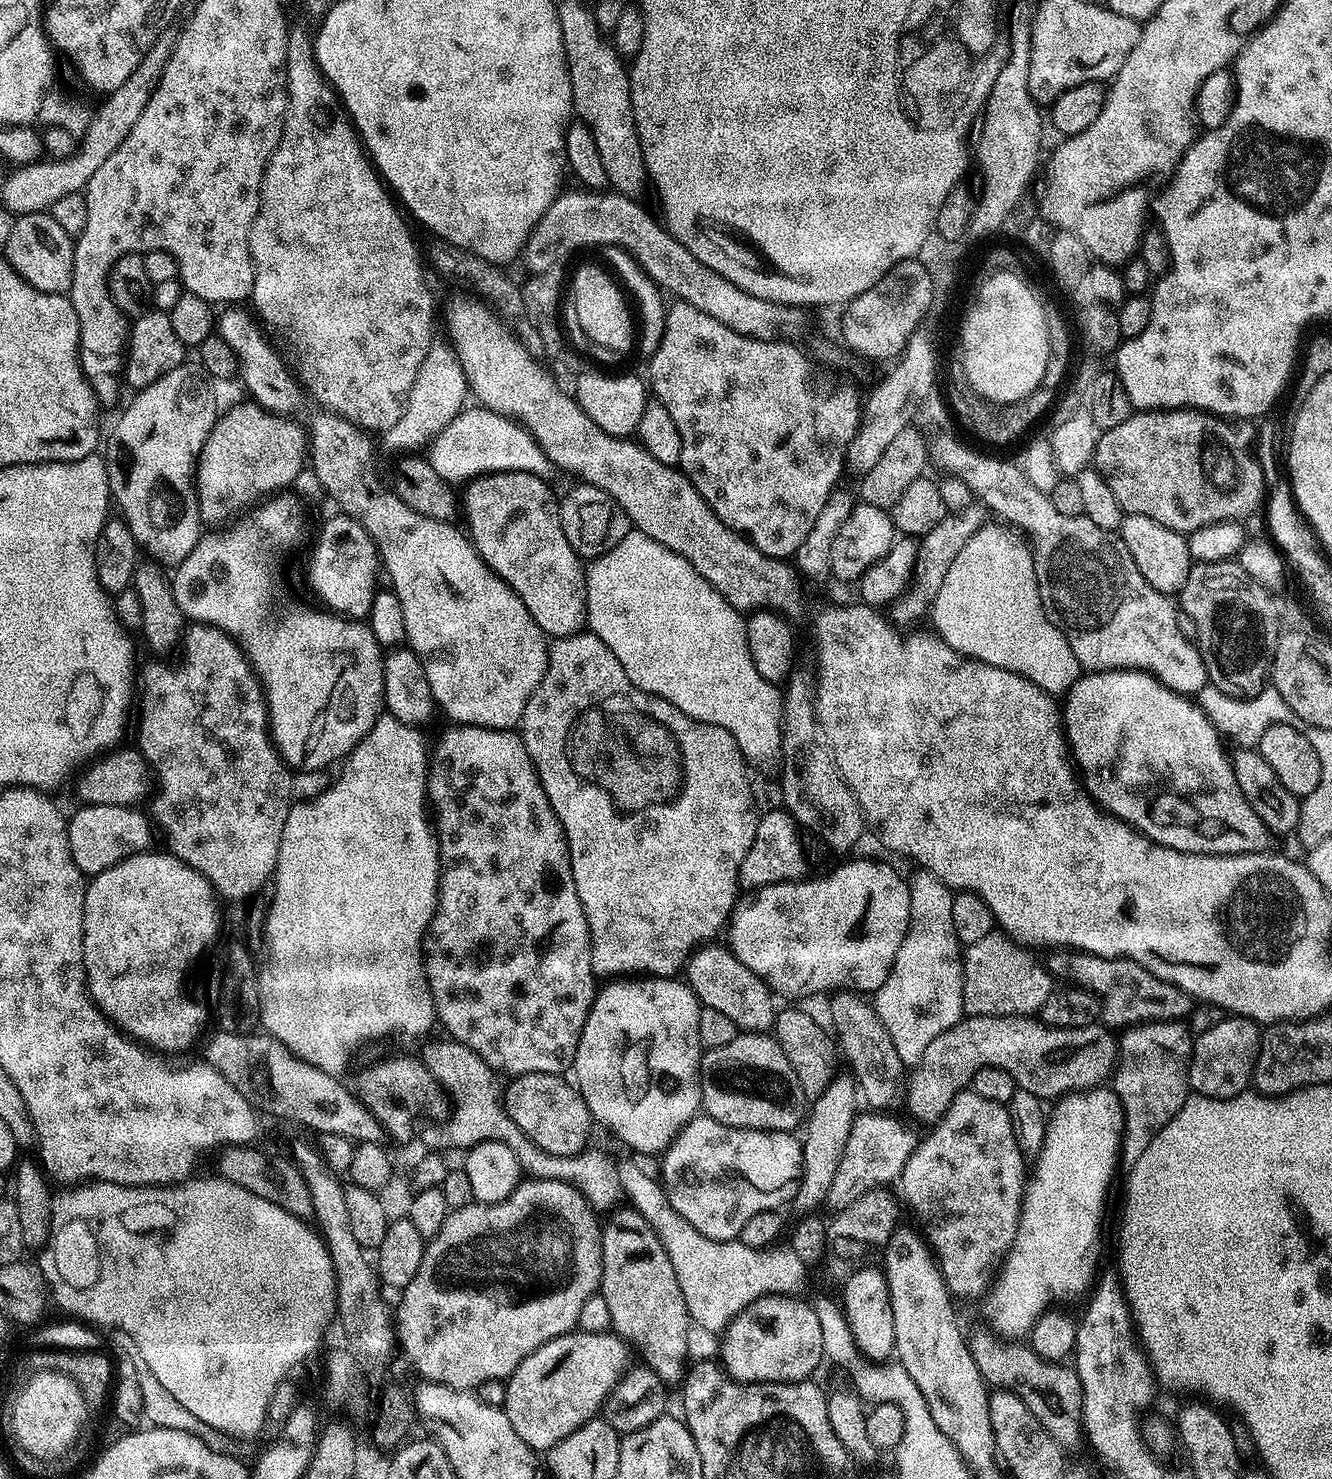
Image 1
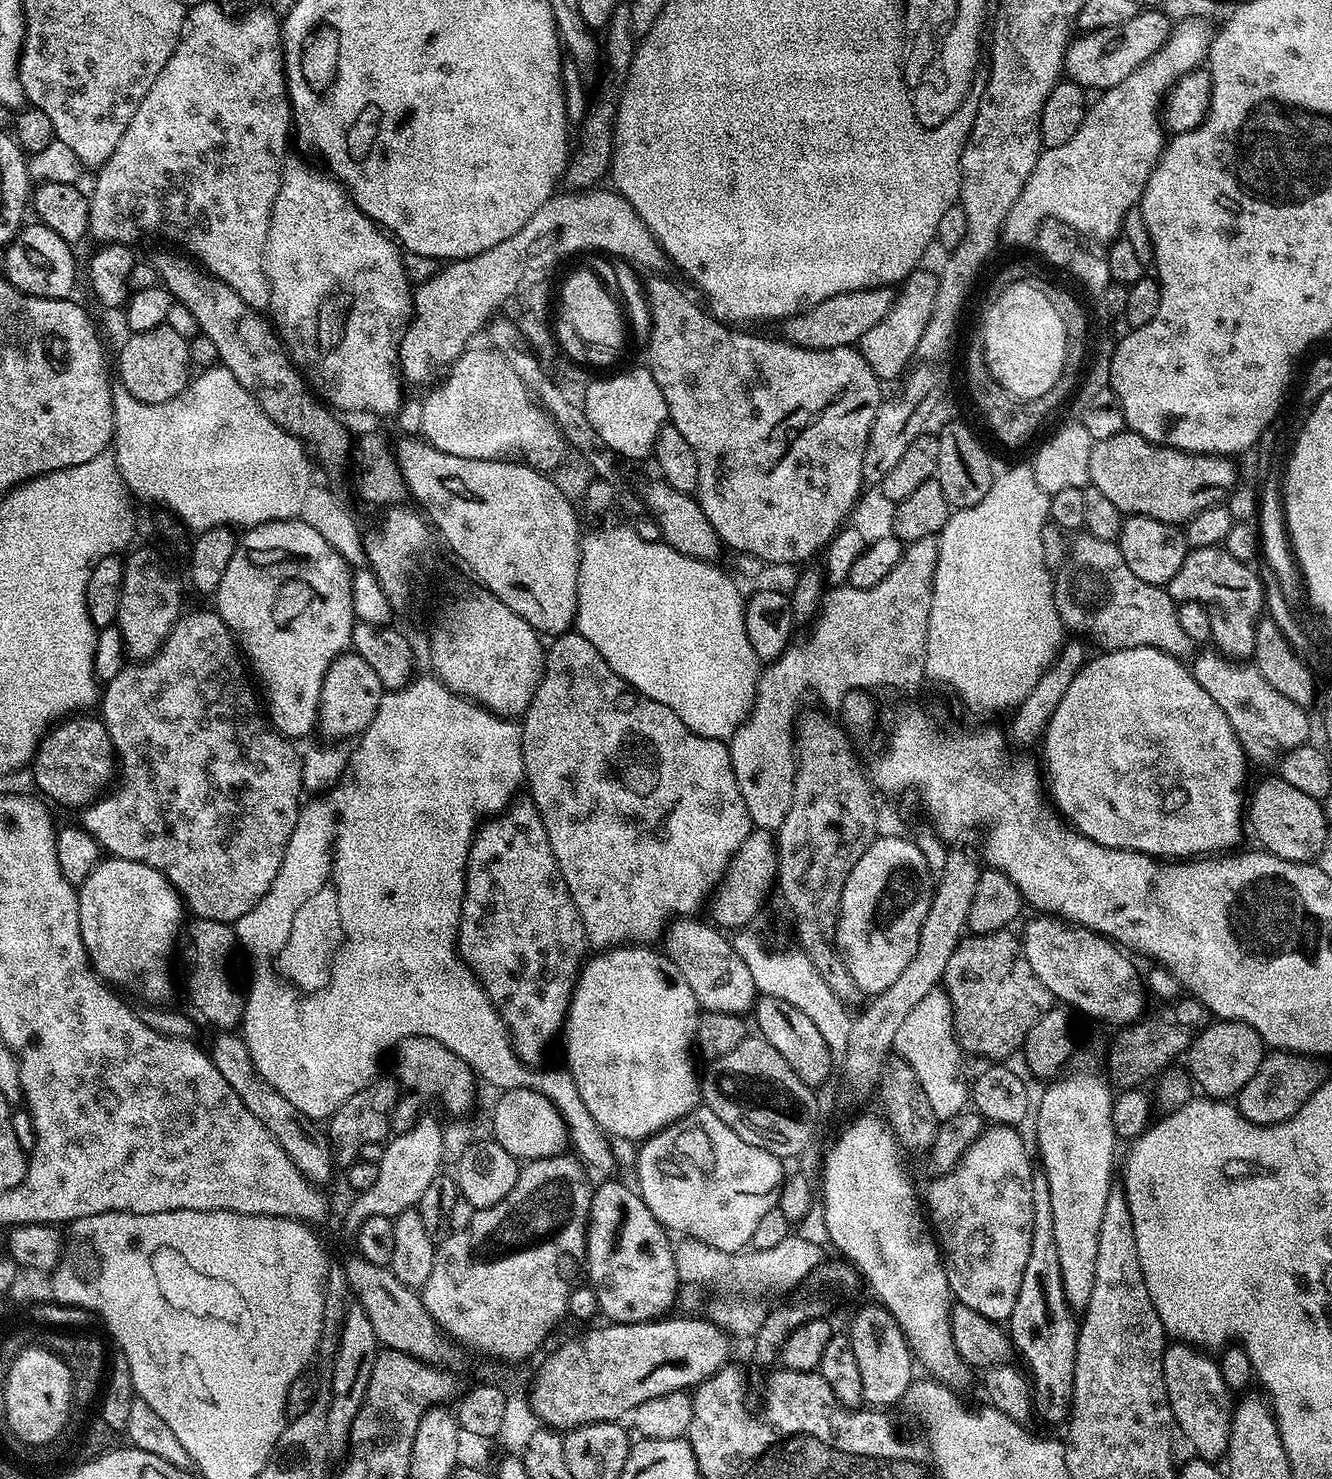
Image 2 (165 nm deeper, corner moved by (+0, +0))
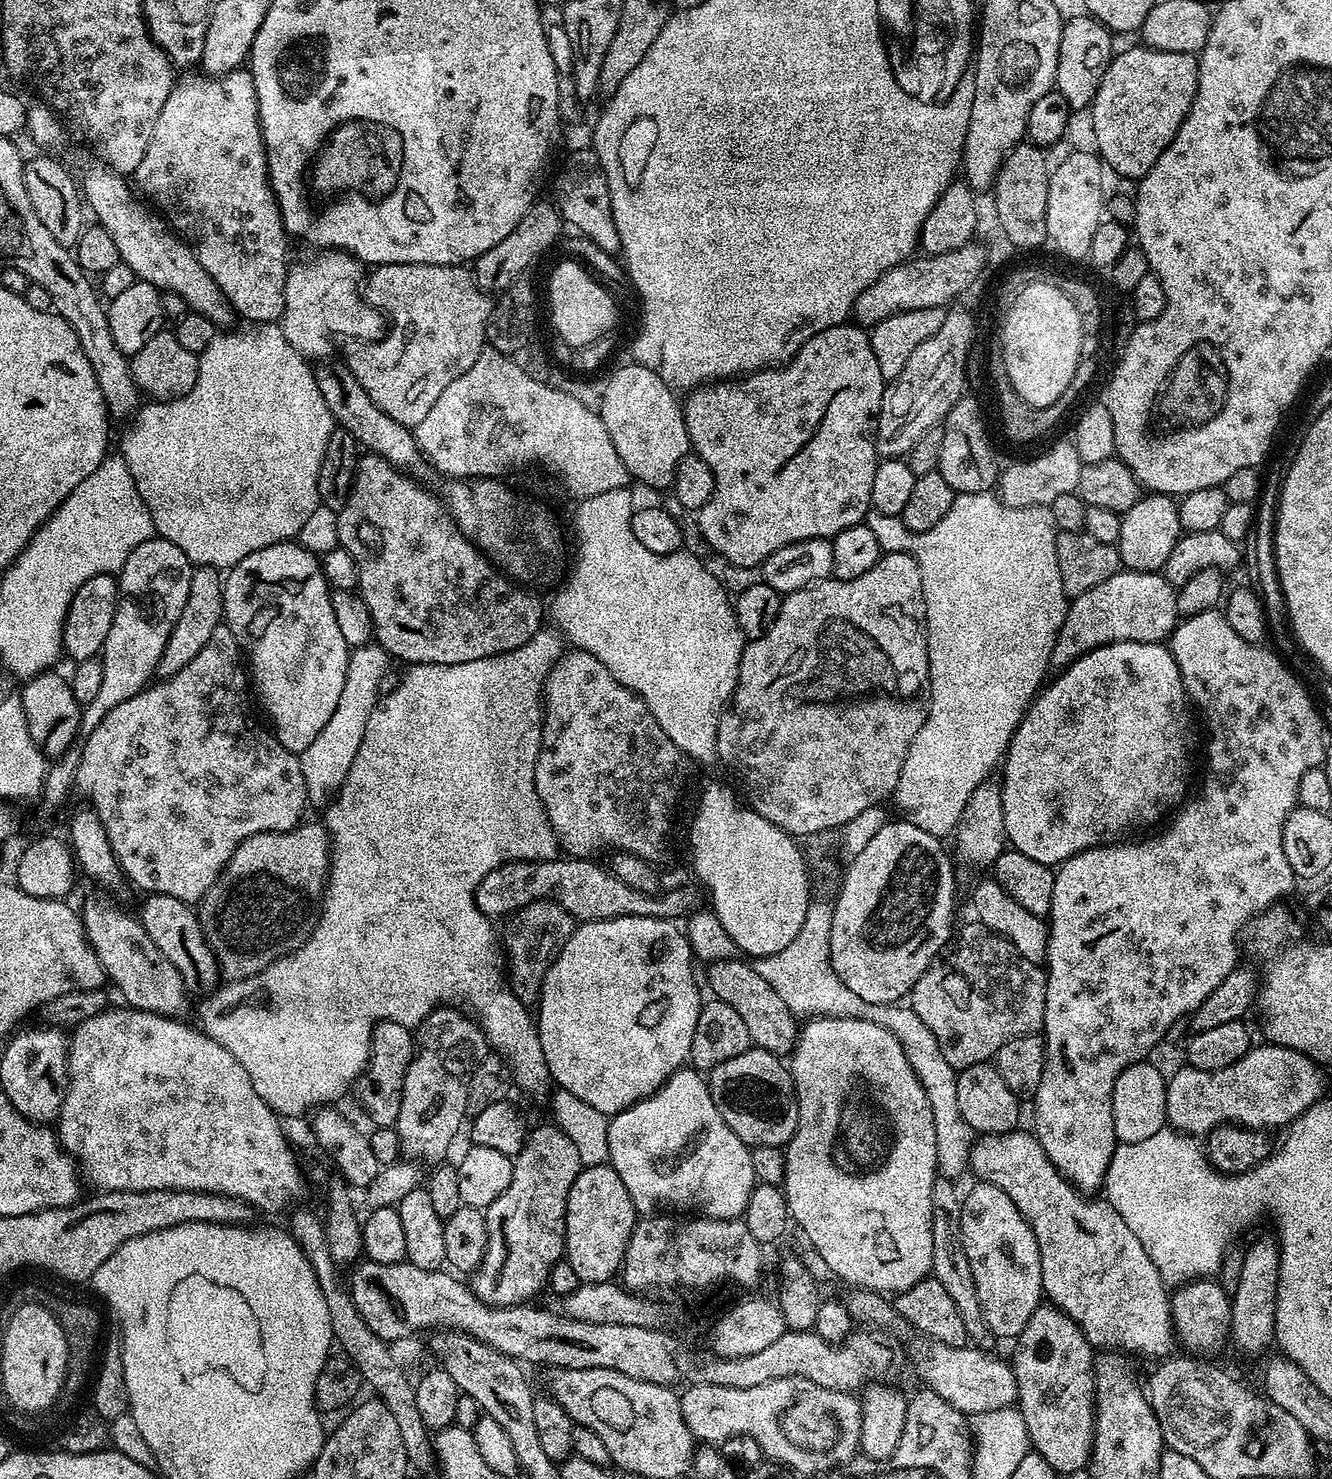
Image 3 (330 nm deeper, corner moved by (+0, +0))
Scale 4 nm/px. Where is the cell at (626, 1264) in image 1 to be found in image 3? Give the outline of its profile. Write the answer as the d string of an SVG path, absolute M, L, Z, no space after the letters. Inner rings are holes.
M590 1164L581 1167L578 1178L574 1178L574 1186L570 1186L566 1218L564 1219L564 1250L570 1266L574 1266L574 1274L585 1284L602 1284L613 1279L612 1276L621 1271L626 1254L628 1240L636 1228L638 1213L626 1186L622 1186L622 1178L611 1164Z

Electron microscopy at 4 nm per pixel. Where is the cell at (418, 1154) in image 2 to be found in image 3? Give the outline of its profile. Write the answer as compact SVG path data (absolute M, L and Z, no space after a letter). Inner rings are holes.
M456 1006L435 1008L419 1025L418 1046L426 1046L430 1050L414 1054L418 1062L412 1062L404 1076L394 1125L400 1135L400 1147L405 1157L416 1162L440 1160L447 1154L456 1131L461 1131L458 1118L466 1118L469 1111L468 1085L474 1071L472 1064L478 1060L472 1050L483 1053L486 1048L484 1034L478 1034L479 1028L480 1025L467 1011Z

